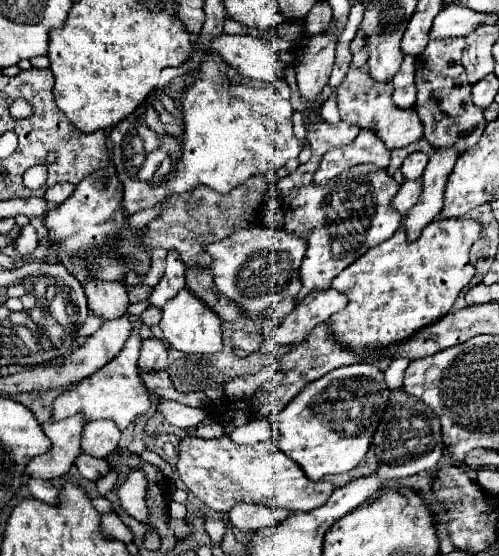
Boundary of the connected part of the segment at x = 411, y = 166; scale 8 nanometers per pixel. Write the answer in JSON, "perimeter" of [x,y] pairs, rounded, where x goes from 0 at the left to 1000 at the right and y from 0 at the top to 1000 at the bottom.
{"perimeter":[[[826,275],[826,279],[818,279],[814,282],[814,290],[810,290],[810,297],[806,297],[806,315],[810,315],[810,322],[838,322],[838,318],[846,318],[846,311],[850,311],[850,304],[854,304],[854,297],[858,297],[858,279],[850,279],[850,275]]]}

